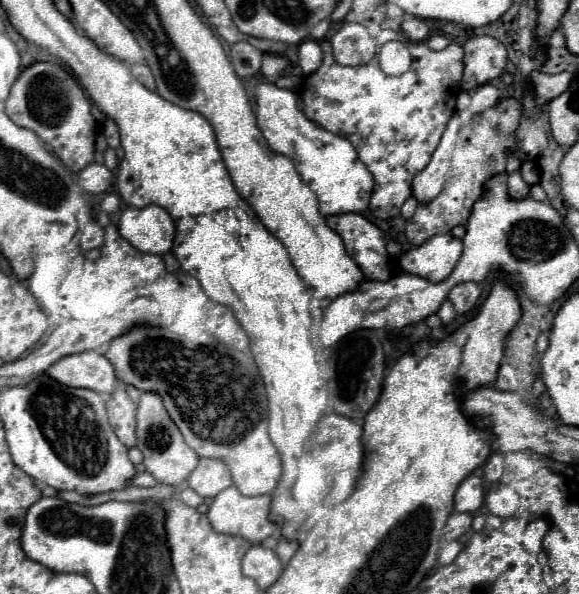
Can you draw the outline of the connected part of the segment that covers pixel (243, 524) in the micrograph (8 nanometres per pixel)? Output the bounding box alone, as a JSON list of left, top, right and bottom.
[209,487,277,543]

